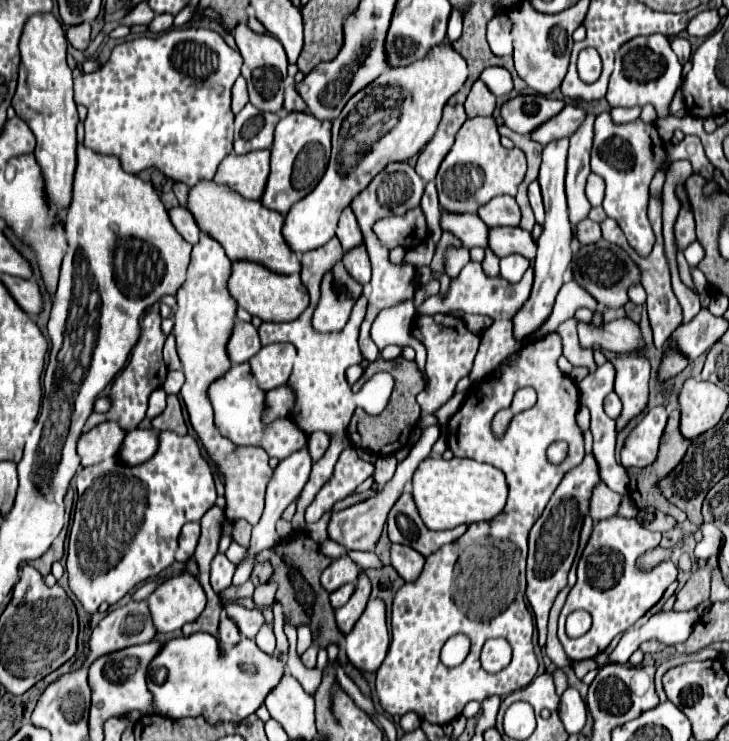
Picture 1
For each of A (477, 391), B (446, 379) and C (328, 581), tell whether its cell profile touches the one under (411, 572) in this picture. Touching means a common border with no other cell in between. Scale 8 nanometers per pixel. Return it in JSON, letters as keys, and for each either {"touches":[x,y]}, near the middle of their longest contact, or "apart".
{"A":{"touches":[419,574]},"B":"apart","C":"apart"}

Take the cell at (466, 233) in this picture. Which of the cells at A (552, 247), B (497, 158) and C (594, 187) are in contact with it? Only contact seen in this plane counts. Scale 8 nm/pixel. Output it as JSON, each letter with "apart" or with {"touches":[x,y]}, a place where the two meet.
{"A":"apart","B":{"touches":[458,213]},"C":"apart"}

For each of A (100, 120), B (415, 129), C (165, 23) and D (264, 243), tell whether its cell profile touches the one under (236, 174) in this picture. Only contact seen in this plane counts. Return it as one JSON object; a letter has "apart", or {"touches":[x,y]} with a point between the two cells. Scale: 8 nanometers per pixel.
{"A":{"touches":[219,164]},"B":"apart","C":"apart","D":{"touches":[235,191]}}

